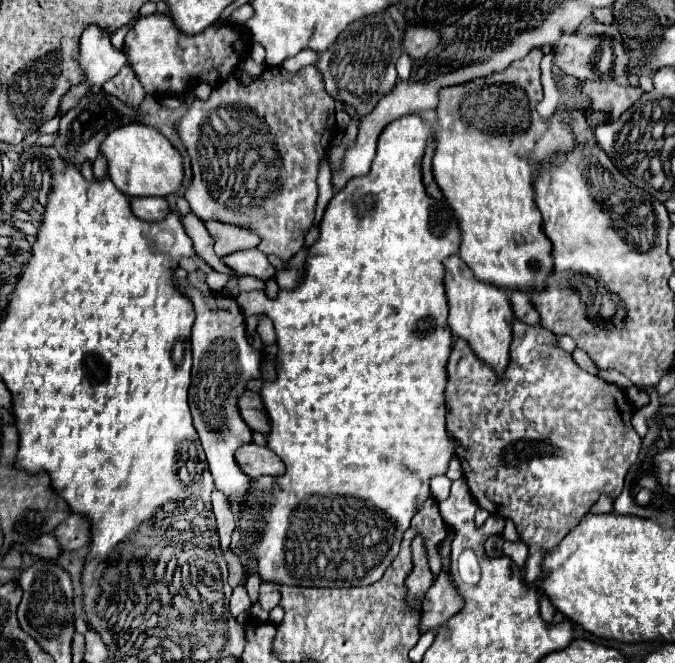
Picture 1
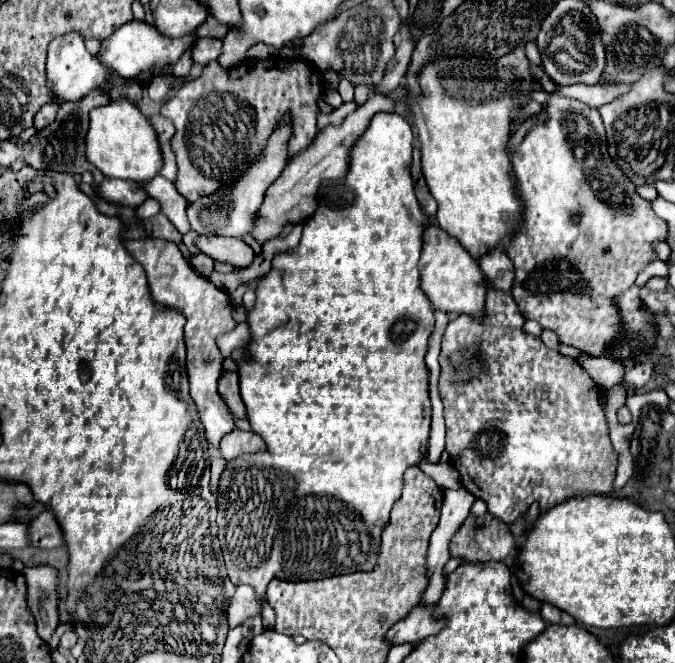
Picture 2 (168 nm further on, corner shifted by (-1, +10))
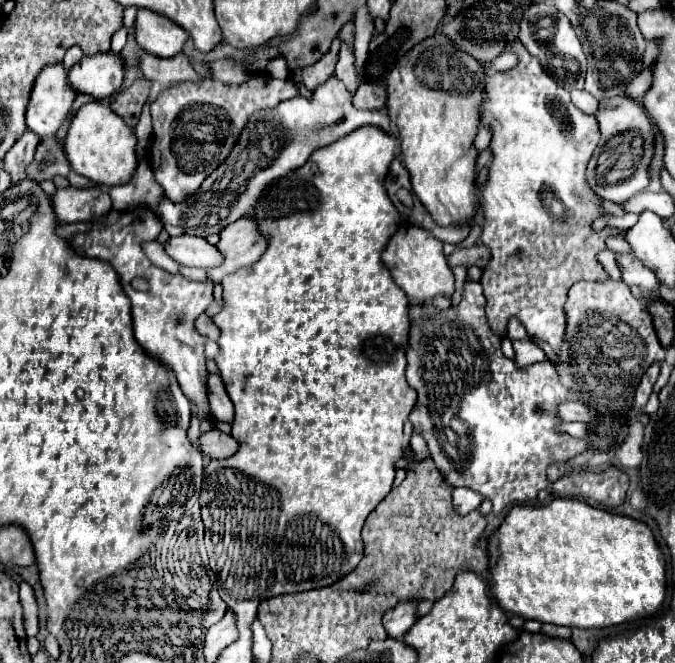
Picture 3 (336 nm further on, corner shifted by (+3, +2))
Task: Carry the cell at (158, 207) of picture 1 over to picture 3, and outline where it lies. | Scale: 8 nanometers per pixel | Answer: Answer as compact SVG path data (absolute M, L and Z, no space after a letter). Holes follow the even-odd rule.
M100 187L58 189L58 193L52 197L52 201L56 207L56 219L60 223L92 221L92 219L104 217L112 209L110 193Z

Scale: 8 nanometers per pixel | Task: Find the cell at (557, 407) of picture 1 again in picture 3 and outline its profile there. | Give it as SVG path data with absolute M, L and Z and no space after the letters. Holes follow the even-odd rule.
M466 281L462 301L458 307L450 307L446 311L436 311L432 303L416 305L410 309L412 325L410 325L410 341L408 341L408 367L406 379L410 387L418 391L418 403L410 415L416 431L422 431L428 449L436 467L442 471L444 479L452 487L468 487L480 493L484 499L492 501L492 513L502 513L512 505L524 505L534 501L534 497L550 487L554 497L574 497L580 501L588 501L606 509L614 509L622 505L626 489L628 489L628 475L610 465L604 471L588 471L588 469L572 469L558 481L548 481L546 469L554 463L570 461L572 457L590 449L590 441L570 437L568 433L558 431L564 423L558 415L558 405L568 401L572 391L562 385L556 367L546 359L540 363L532 363L524 369L516 365L514 359L508 359L500 349L500 337L496 337L486 323L486 299L480 283ZM454 389L454 391L452 391ZM452 417L458 417L452 421ZM452 423L464 425L460 433L452 433L458 427ZM454 435L454 437L452 437Z

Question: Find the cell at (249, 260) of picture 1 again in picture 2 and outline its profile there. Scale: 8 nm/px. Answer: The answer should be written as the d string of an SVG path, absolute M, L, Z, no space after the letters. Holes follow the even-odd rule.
M198 235L194 239L194 245L208 255L214 261L220 263L230 263L236 267L248 267L254 259L254 251L250 245L246 245L240 239L234 237L204 237Z

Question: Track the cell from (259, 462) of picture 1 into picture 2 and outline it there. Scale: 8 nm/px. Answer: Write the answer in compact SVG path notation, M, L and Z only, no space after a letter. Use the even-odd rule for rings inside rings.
M238 427L220 439L220 453L226 461L236 459L240 455L248 455L248 453L260 453L264 451L264 447L266 447L264 441L256 433L240 431Z

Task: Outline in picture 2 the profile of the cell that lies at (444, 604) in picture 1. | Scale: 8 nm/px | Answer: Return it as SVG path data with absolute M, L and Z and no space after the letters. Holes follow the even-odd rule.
M418 605L410 611L410 615L402 621L398 621L396 625L392 625L392 629L388 629L388 637L384 637L384 641L388 641L390 645L402 645L402 643L412 643L418 645L420 641L424 641L424 637L436 635L442 629L444 621L442 619L434 619L434 607L428 605Z

